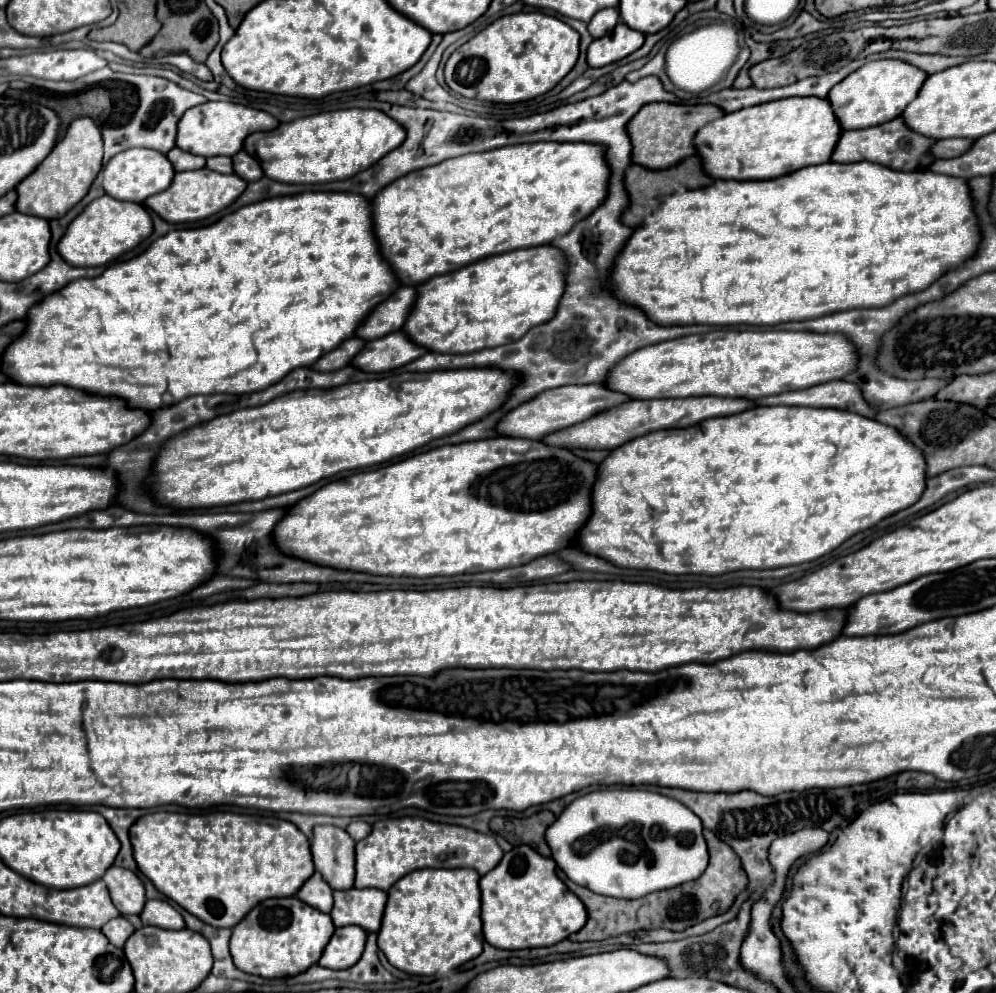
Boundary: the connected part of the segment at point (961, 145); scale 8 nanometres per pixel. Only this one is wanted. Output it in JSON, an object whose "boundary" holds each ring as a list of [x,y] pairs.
{"boundary":[[[945,138],[945,140],[937,140],[933,146],[935,148],[931,148],[931,152],[937,158],[955,158],[959,154],[965,154],[973,146],[973,140],[969,140],[969,138]]]}

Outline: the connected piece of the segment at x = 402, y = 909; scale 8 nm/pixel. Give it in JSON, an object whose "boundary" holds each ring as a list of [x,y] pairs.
{"boundary":[[[423,868],[395,882],[389,890],[379,940],[389,964],[409,974],[449,972],[483,950],[479,874],[471,868]]]}

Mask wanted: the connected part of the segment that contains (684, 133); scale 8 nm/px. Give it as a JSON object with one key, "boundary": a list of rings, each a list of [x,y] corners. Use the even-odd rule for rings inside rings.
{"boundary":[[[653,102],[643,106],[635,118],[629,122],[629,136],[633,142],[633,162],[651,170],[665,170],[681,160],[693,156],[695,150],[695,134],[709,122],[721,118],[725,112],[715,104],[669,104],[669,102]]]}

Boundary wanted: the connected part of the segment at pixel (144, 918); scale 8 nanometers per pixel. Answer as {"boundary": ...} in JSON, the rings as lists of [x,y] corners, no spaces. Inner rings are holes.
{"boundary":[[[147,900],[143,912],[139,914],[143,926],[157,926],[165,930],[181,930],[185,928],[183,916],[163,900]]]}

